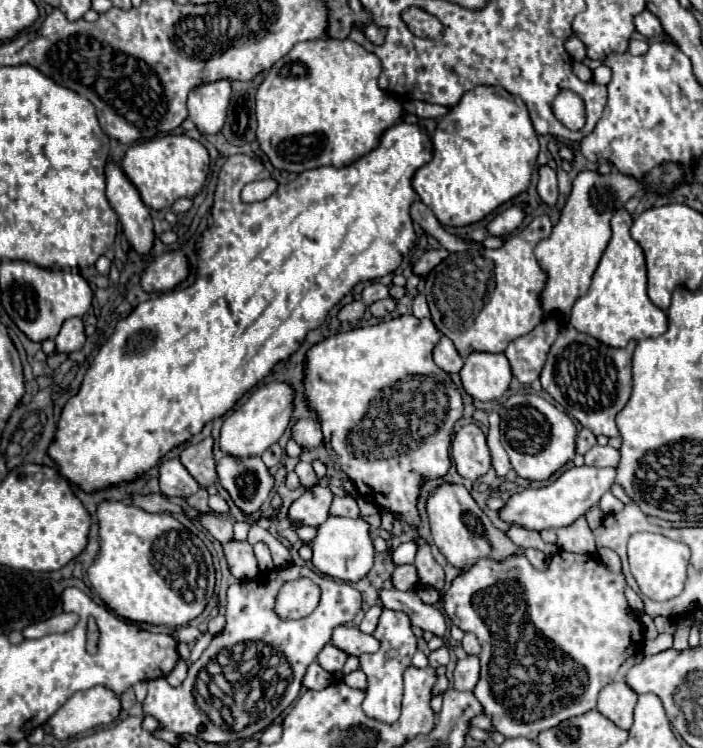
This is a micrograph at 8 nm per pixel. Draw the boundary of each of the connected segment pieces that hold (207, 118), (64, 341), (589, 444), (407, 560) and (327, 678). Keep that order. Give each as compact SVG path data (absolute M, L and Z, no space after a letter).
M229 80L201 84L189 92L187 100L189 118L195 122L201 134L217 134L225 124L229 102L231 102Z
M69 318L63 322L61 326L61 332L57 334L55 338L55 344L57 344L57 352L75 352L83 346L85 342L85 332L83 332L83 322L81 318Z
M581 428L579 434L577 434L577 440L575 440L575 448L577 448L577 454L585 454L589 448L593 448L597 444L595 436L591 430L585 430Z
M405 542L401 546L397 546L391 554L391 560L395 566L401 566L401 564L411 564L413 558L417 554L417 544L415 542Z
M313 662L313 664L307 668L301 684L303 684L307 690L323 690L325 686L331 684L331 680L333 680L333 676L331 676L331 674L325 674L325 670L321 670L321 666L317 666L317 662Z

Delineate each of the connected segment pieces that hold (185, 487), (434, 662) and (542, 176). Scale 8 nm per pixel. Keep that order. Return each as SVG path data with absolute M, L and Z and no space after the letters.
M165 460L159 464L159 488L169 498L187 498L199 490L199 484L179 460Z
M443 646L441 650L435 650L435 652L431 652L431 654L428 656L428 663L431 666L447 665L447 662L449 661L450 655L445 646Z
M547 164L539 168L539 184L537 184L537 192L543 198L545 204L555 204L557 202L557 176L555 170L549 168Z

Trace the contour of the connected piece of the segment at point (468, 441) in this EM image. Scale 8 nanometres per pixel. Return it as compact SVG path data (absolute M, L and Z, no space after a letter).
M467 424L459 432L455 432L451 456L457 472L469 480L477 480L491 466L487 438L475 424Z

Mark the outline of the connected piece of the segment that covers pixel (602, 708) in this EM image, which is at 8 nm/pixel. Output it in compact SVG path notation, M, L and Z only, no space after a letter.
M611 682L599 692L597 710L609 718L615 726L629 730L633 724L633 708L637 702L637 694L625 686L625 682Z

